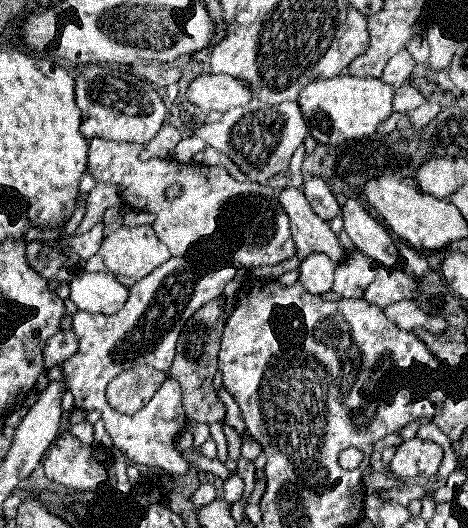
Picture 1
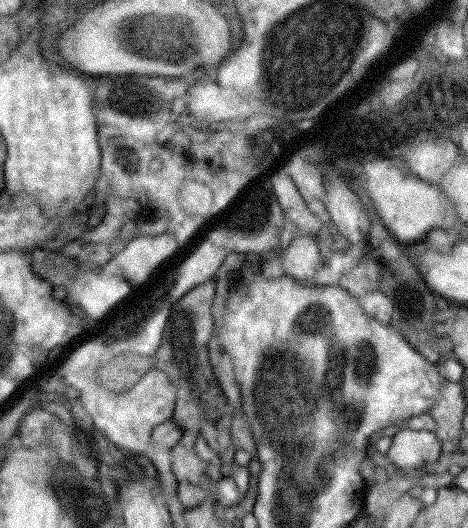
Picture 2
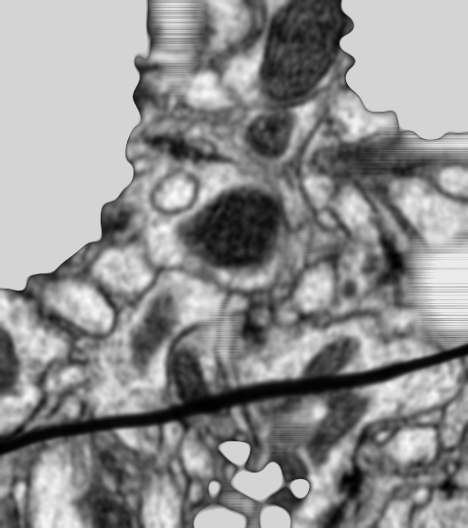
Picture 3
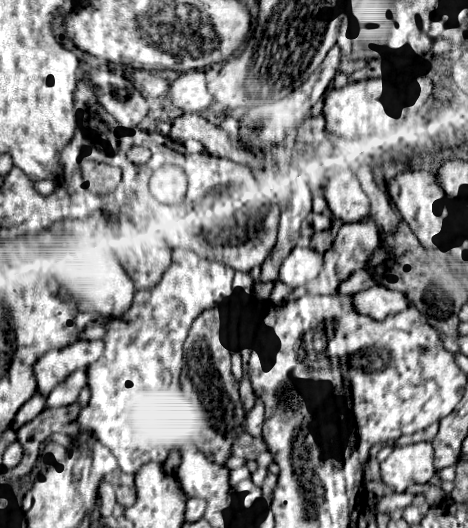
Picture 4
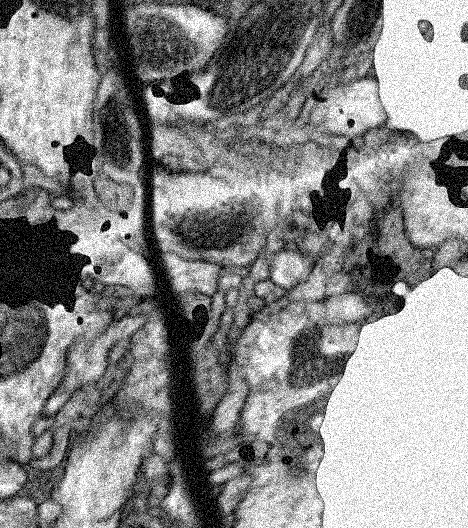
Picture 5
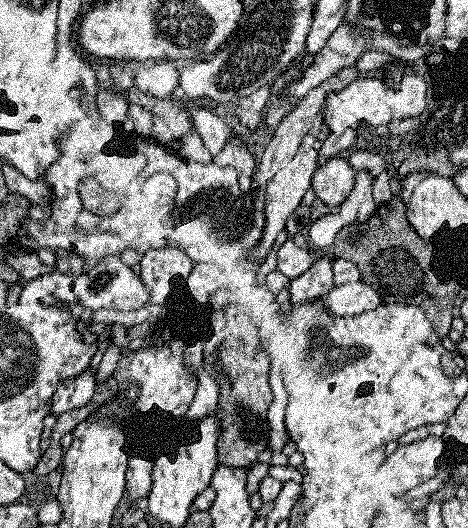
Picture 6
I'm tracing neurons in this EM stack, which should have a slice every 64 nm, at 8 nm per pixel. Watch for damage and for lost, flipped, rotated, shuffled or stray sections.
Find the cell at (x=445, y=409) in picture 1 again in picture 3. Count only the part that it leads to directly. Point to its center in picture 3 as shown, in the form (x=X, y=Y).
(x=458, y=412)

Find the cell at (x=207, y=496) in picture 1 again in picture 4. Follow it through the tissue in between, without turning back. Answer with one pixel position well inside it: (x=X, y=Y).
(x=197, y=506)

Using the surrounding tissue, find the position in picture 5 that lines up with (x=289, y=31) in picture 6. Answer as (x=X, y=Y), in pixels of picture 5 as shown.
(x=287, y=46)

